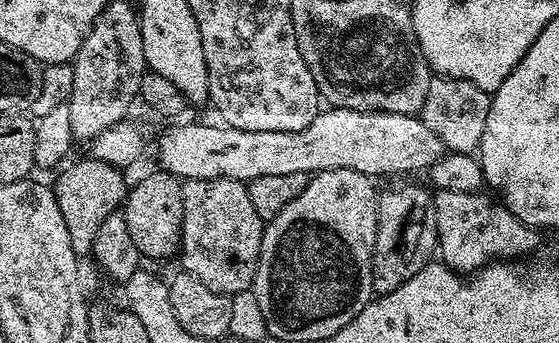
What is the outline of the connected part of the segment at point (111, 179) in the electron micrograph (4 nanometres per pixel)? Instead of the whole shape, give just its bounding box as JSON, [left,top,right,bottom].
[52,158,128,258]

